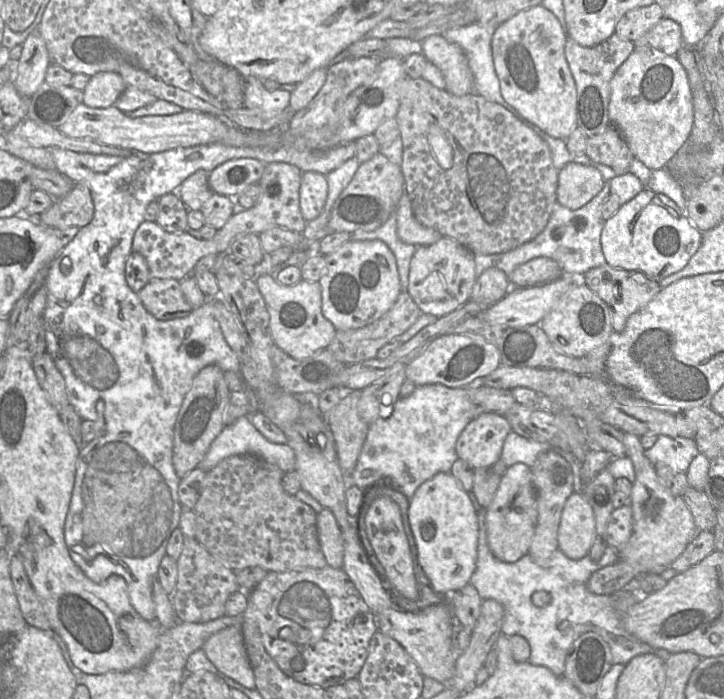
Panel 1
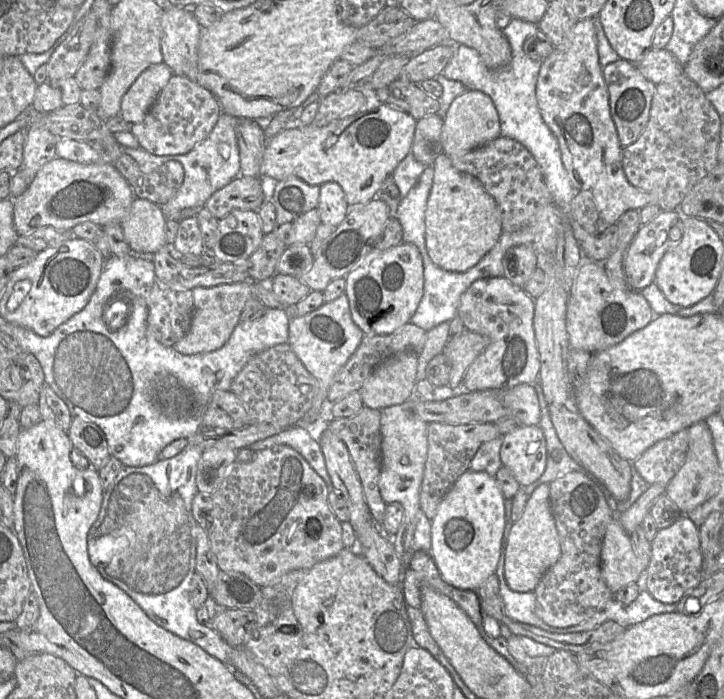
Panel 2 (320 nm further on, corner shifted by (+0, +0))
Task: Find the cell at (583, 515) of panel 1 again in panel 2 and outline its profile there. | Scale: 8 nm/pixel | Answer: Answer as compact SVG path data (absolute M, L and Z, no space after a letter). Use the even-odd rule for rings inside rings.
M617 518L607 526L600 554L601 577L611 593L637 583L642 563L636 557L629 534Z

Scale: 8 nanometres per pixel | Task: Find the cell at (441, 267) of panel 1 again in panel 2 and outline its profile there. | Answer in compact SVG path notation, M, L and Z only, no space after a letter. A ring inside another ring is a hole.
M503 277L479 279L462 294L457 309L466 330L489 339L488 346L467 369L455 395L471 391L504 391L519 384L538 384L540 360L533 328L534 300Z

